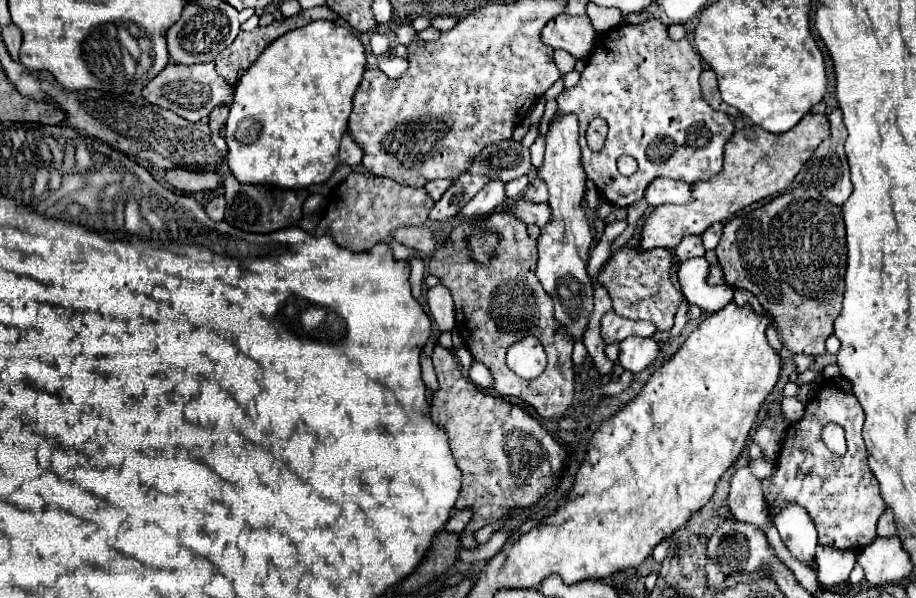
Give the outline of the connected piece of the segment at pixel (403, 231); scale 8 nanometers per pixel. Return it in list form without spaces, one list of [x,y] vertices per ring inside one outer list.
[[[418,226],[398,228],[394,232],[394,240],[398,240],[400,244],[408,248],[424,252],[424,254],[432,254],[434,248],[438,246],[438,240],[434,240],[434,234],[430,234],[428,228],[418,228]]]

